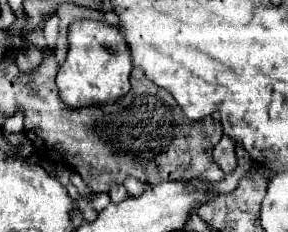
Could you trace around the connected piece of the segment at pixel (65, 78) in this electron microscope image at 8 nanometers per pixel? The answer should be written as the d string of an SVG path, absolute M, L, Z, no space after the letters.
M79 19L73 21L67 29L67 43L69 43L69 51L65 63L57 73L57 87L61 99L69 107L115 103L131 89L129 85L129 73L133 69L131 53L127 51L123 33L117 27L91 19Z

